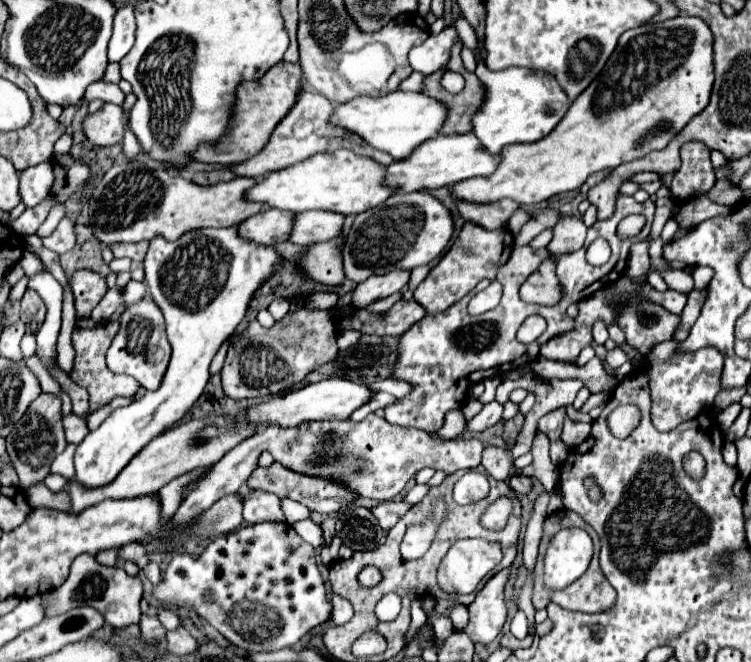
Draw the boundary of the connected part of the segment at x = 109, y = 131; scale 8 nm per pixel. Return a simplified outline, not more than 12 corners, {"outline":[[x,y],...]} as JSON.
{"outline":[[104,104],[82,120],[88,142],[114,146],[124,136],[124,110]]}

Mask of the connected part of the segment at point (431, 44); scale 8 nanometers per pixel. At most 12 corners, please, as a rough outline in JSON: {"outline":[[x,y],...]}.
{"outline":[[455,28],[408,54],[412,70],[432,74],[450,59]]}

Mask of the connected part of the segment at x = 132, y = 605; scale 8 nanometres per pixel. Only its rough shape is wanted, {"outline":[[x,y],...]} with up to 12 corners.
{"outline":[[82,554],[44,594],[48,616],[92,606],[110,626],[140,624],[144,586]]}

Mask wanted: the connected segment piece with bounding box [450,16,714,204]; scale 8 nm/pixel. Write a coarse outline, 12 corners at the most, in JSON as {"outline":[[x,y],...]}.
{"outline":[[696,16],[626,30],[556,130],[472,204],[538,204],[662,150],[708,106]]}

